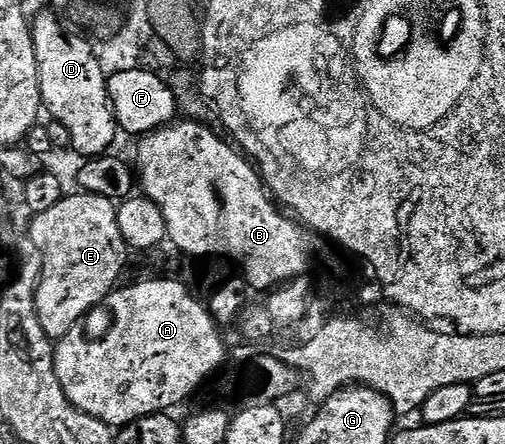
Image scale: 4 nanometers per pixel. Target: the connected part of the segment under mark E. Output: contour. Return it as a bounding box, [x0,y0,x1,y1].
[27,194,131,341]

